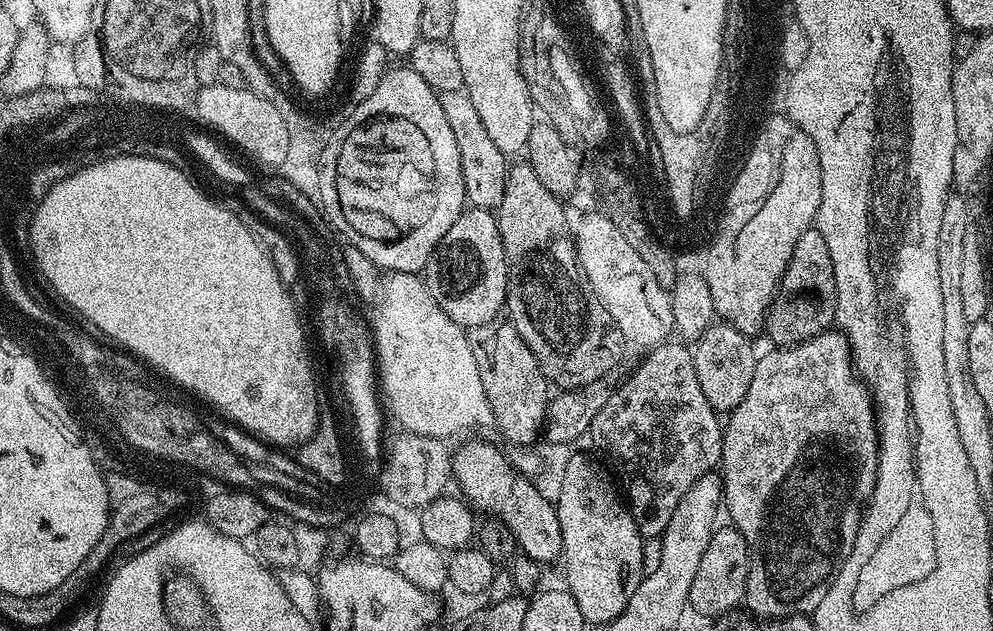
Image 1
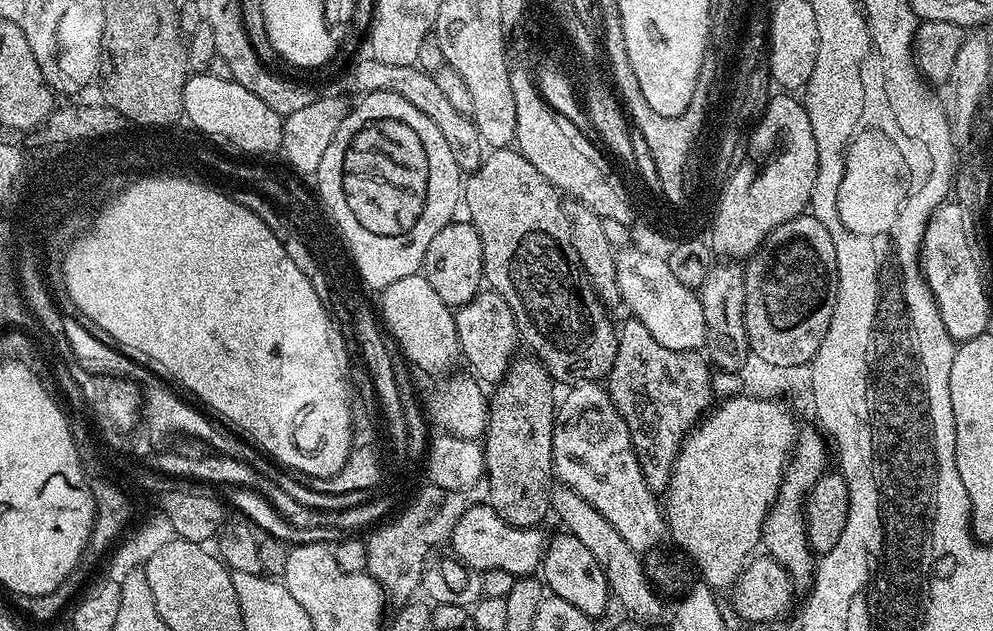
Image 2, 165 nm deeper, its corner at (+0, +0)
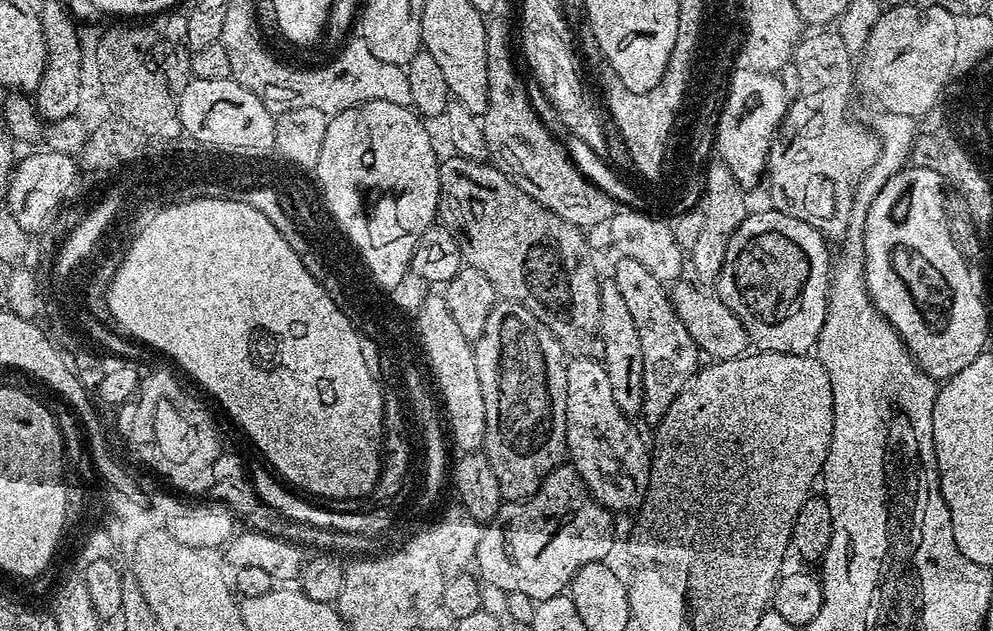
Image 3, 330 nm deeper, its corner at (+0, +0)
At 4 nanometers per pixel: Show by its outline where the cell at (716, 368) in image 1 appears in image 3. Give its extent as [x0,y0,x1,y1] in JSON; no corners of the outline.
[690,162,750,281]

